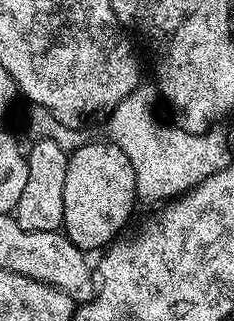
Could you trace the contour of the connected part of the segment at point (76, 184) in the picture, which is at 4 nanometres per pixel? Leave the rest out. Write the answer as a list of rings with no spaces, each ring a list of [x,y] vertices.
[[[87,140],[70,151],[65,168],[65,212],[61,230],[84,252],[102,251],[116,241],[137,207],[135,173],[129,156],[110,140],[102,141]]]

